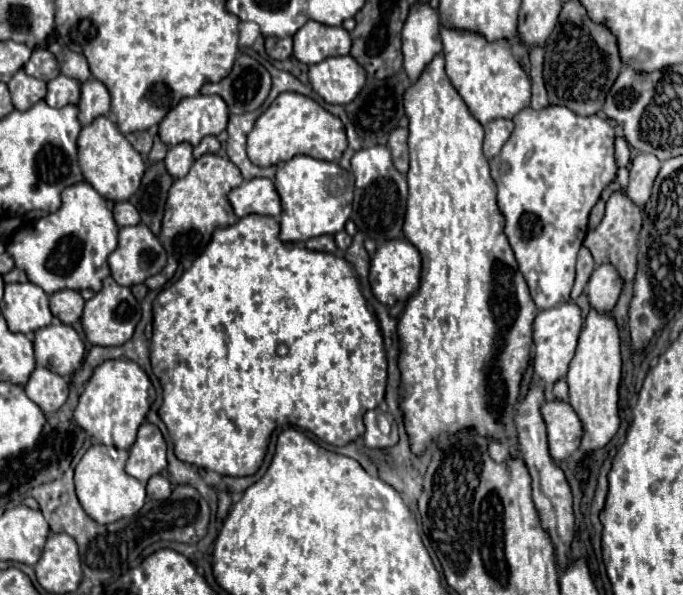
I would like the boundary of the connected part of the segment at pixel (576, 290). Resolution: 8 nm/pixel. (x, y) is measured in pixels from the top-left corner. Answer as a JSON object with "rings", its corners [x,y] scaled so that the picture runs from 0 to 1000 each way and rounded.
{"rings":[[[851,415],[848,439],[845,439],[845,469],[842,469],[842,482],[836,489],[836,503],[845,503],[854,492],[854,486],[857,486],[865,459],[868,459],[868,452],[871,452],[871,442],[868,442],[868,432],[865,432],[862,418]]]}

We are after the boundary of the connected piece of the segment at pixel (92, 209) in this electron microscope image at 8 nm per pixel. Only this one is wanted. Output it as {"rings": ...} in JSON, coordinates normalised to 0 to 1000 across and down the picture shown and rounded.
{"rings":[[[119,304],[113,311],[98,314],[92,321],[89,334],[92,334],[92,345],[86,348],[86,355],[72,358],[72,361],[54,368],[48,378],[34,382],[25,392],[19,392],[16,402],[7,412],[10,425],[19,432],[22,449],[37,455],[42,472],[57,479],[69,496],[78,496],[78,492],[92,489],[92,486],[110,486],[110,489],[136,486],[136,489],[145,489],[148,472],[160,462],[157,432],[160,432],[160,425],[165,425],[165,418],[171,418],[174,382],[165,368],[165,358],[157,351],[157,338],[127,304]]]}

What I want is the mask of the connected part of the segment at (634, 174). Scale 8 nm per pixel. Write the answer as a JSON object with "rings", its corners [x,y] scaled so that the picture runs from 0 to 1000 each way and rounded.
{"rings":[[[939,257],[930,264],[924,277],[921,311],[918,311],[918,331],[933,345],[944,348],[944,338],[950,338],[950,324],[956,318],[956,304],[968,284],[968,271],[956,261]]]}

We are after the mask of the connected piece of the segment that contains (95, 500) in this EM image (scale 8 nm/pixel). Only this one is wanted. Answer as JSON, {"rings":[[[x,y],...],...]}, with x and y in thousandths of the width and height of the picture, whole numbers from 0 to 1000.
{"rings":[[[133,748],[127,755],[110,785],[110,822],[124,862],[148,882],[174,876],[180,869],[195,869],[212,845],[212,815],[206,815],[198,802],[189,802],[183,788],[160,765],[154,748]]]}

